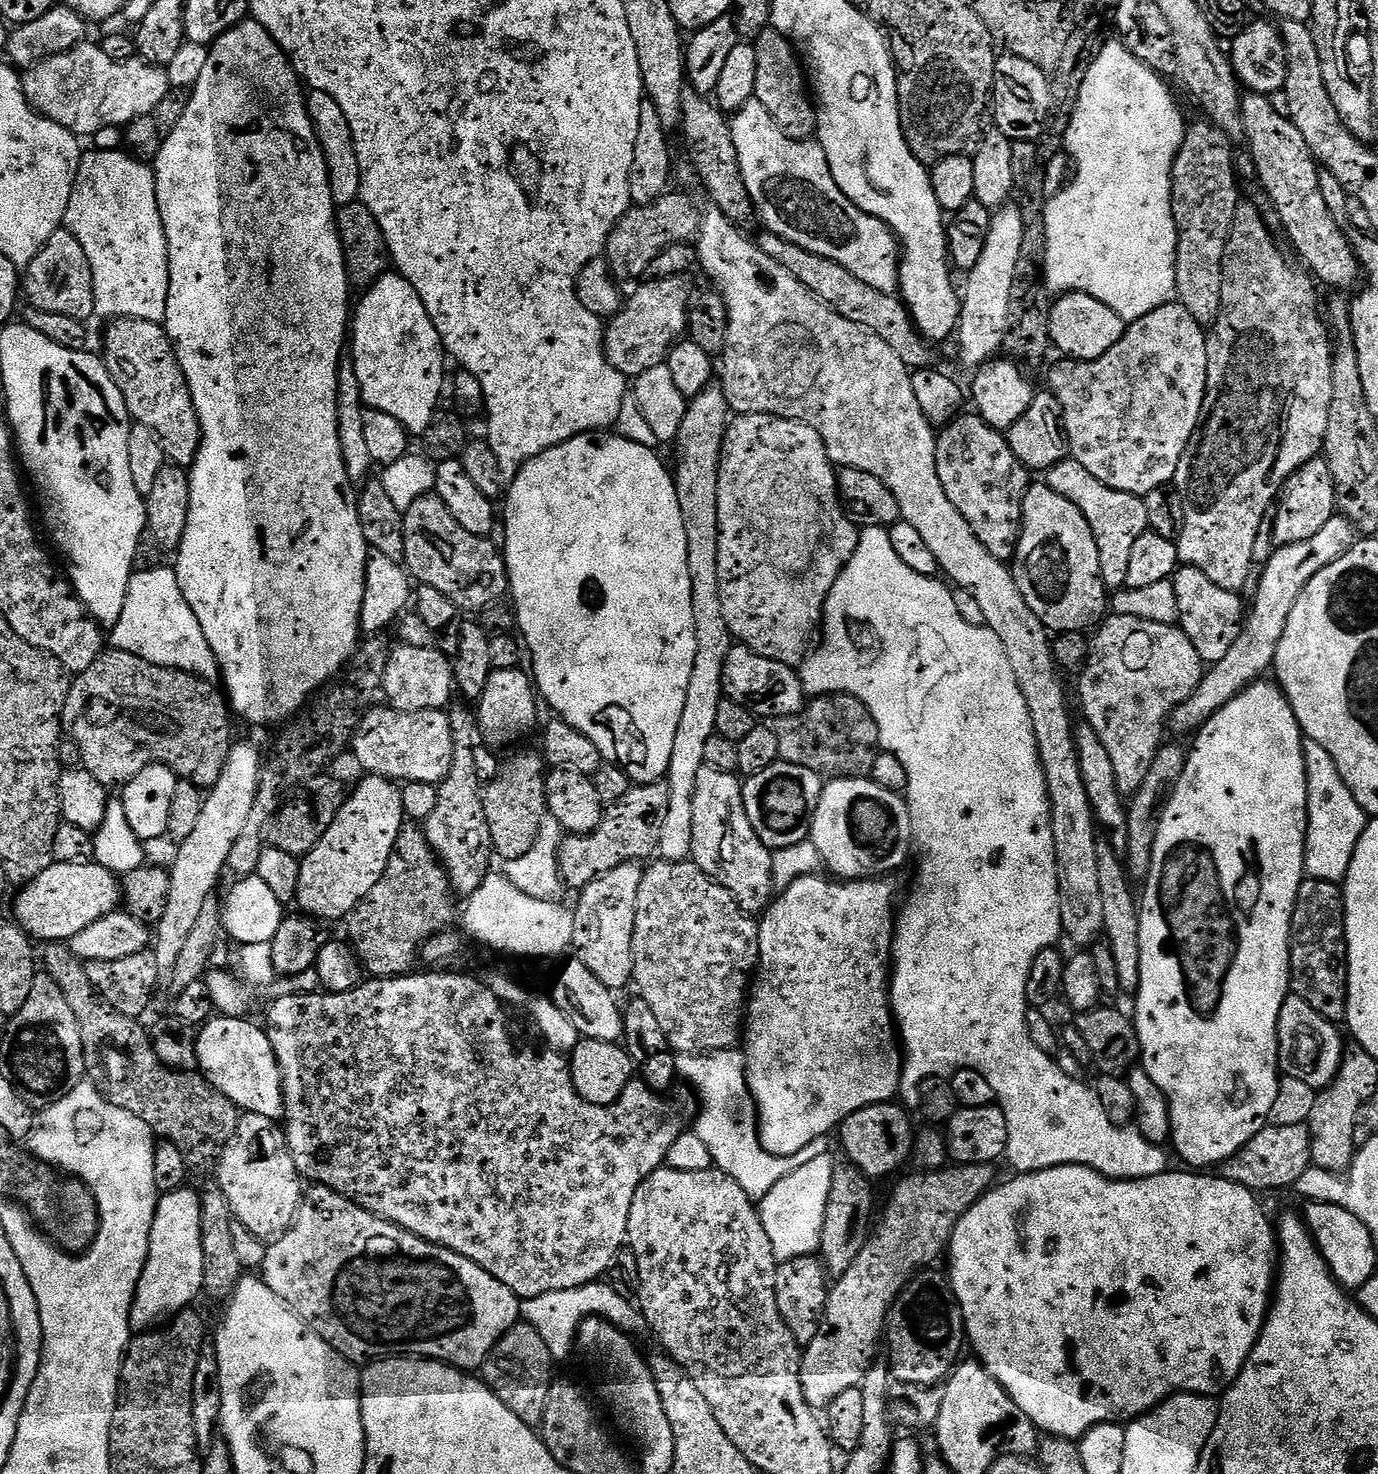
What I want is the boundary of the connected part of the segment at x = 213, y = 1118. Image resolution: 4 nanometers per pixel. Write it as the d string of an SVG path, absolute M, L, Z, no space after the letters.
M52 942L47 945L48 948L42 952L42 968L47 972L50 978L54 978L54 982L58 982L58 986L62 990L62 994L66 994L66 1002L70 1005L70 1010L74 1010L74 1018L78 1018L78 1030L82 1034L82 1050L84 1051L84 1071L87 1079L95 1084L100 1092L108 1099L111 1104L118 1106L122 1110L126 1110L130 1114L134 1114L134 1118L142 1118L142 1122L146 1126L150 1126L150 1130L157 1137L174 1142L174 1146L178 1146L178 1150L182 1150L182 1158L188 1163L189 1169L196 1170L196 1168L211 1169L213 1165L219 1161L221 1152L224 1151L228 1137L232 1135L236 1129L236 1121L238 1119L238 1109L232 1101L227 1100L218 1089L213 1088L203 1076L196 1072L175 1072L172 1068L165 1068L164 1063L158 1058L158 1054L154 1054L154 1046L152 1045L152 1037L147 1027L143 1028L140 1025L139 1019L122 1014L118 1010L114 1010L114 1006L110 1006L105 1000L99 996L94 990L94 986L90 982L90 978L86 978L86 970L84 969L85 961L79 960L73 954L71 947L64 942Z

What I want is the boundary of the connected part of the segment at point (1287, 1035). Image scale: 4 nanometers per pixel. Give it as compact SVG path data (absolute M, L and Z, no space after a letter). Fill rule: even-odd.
M1288 995L1282 1002L1282 1010L1278 1014L1276 1027L1276 1045L1280 1070L1284 1076L1298 1078L1306 1082L1306 1086L1314 1089L1328 1087L1332 1079L1340 1073L1340 1063L1344 1061L1346 1041L1333 1021L1322 1018L1314 1006L1302 1002L1302 998Z

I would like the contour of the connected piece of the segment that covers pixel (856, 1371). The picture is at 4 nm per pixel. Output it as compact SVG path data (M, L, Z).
M956 1164L935 1170L924 1170L921 1176L908 1176L896 1184L896 1189L888 1196L888 1205L884 1208L884 1217L875 1225L869 1235L866 1246L862 1246L862 1254L854 1258L854 1266L846 1270L831 1285L826 1314L820 1323L814 1342L803 1349L800 1357L800 1377L802 1378L802 1394L806 1394L808 1405L817 1410L827 1409L828 1405L838 1398L838 1394L846 1394L846 1390L859 1388L864 1381L864 1375L877 1359L876 1347L881 1347L886 1336L888 1314L892 1304L900 1297L904 1287L917 1272L927 1269L936 1259L945 1255L946 1249L952 1243L954 1226L988 1193L989 1188L997 1183L997 1169L991 1164Z

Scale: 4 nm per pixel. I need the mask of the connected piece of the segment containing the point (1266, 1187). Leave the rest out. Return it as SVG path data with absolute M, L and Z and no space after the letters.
M1268 1124L1261 1132L1254 1134L1238 1154L1219 1165L1218 1172L1221 1177L1234 1182L1250 1191L1263 1194L1263 1192L1276 1192L1279 1188L1291 1189L1306 1174L1308 1168L1313 1167L1311 1156L1311 1134L1307 1124L1298 1126L1274 1126Z

